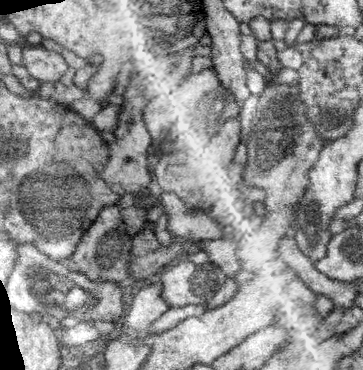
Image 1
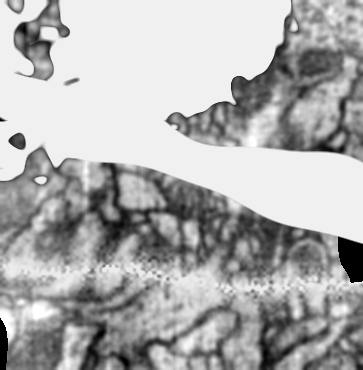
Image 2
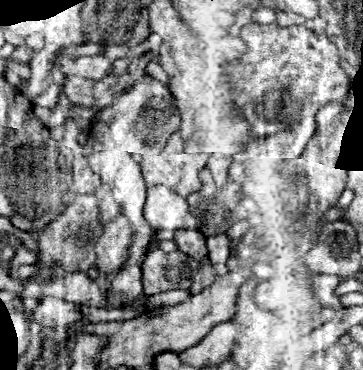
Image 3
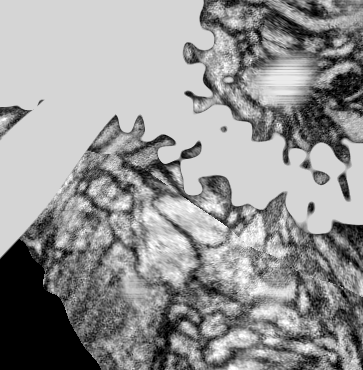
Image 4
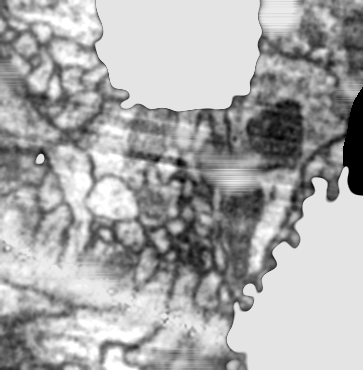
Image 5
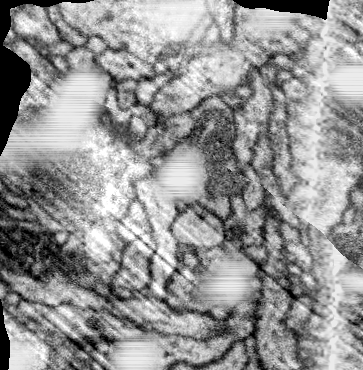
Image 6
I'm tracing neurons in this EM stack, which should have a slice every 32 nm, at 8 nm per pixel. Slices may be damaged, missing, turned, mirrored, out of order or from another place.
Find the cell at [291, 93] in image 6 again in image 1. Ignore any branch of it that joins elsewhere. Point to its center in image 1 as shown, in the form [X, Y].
[290, 58]

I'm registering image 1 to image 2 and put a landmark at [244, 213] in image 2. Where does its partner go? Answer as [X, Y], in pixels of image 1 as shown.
[287, 209]

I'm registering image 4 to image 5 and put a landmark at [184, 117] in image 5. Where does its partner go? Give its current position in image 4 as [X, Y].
[332, 259]

